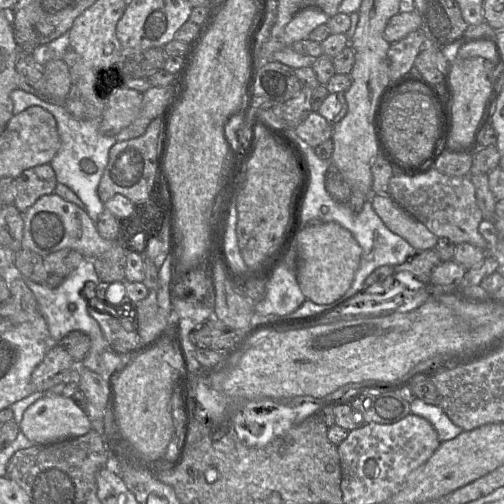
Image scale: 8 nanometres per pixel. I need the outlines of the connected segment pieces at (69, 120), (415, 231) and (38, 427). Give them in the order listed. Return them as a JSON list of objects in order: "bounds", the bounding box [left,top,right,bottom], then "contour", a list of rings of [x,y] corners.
[{"bounds":[43,100,117,223],"contour":[[[44,100],[43,102],[50,106],[50,109],[53,112],[52,115],[56,120],[58,134],[61,140],[61,147],[50,162],[50,165],[55,172],[57,182],[68,186],[76,193],[76,195],[84,203],[85,211],[87,212],[89,217],[96,223],[100,214],[105,208],[105,203],[101,201],[98,195],[98,185],[109,161],[110,148],[117,142],[117,140],[114,136],[107,136],[99,131],[101,118],[94,118],[90,120],[76,119],[67,112],[63,105],[56,105]]]},{"bounds":[373,194,439,250],"contour":[[[373,194],[374,210],[393,233],[405,239],[417,250],[434,249],[439,237],[423,223],[400,207],[390,196]]]},{"bounds":[20,392,92,445],"contour":[[[45,392],[30,405],[22,416],[20,431],[35,445],[49,445],[85,435],[92,429],[92,423],[84,410],[72,398]]]}]

